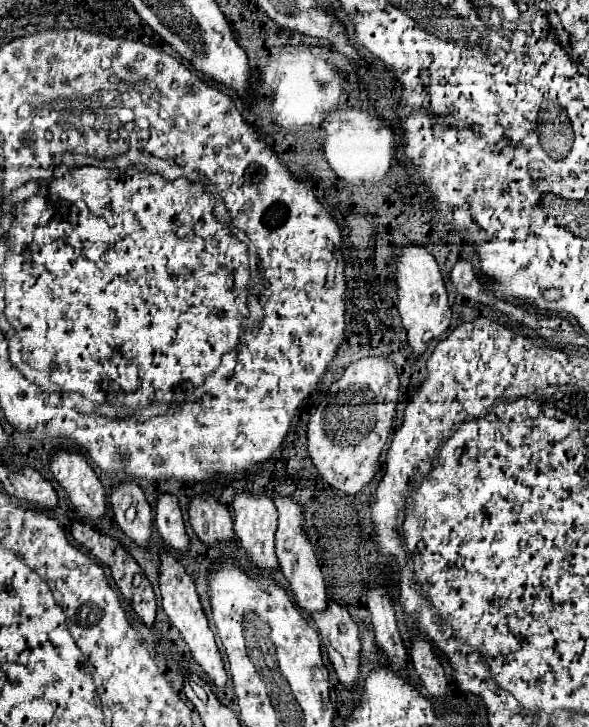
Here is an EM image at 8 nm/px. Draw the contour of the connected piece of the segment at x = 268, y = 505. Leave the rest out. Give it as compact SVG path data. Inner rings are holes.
M238 494L234 498L234 530L240 538L242 548L246 550L248 560L260 570L278 570L278 556L274 552L274 532L276 532L276 506L268 496Z

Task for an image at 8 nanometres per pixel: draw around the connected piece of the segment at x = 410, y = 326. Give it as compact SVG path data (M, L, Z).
M404 244L396 256L394 278L398 286L398 312L402 316L402 324L408 330L408 342L414 350L414 356L420 356L428 348L426 342L438 338L450 326L452 312L442 274L434 256L422 244Z

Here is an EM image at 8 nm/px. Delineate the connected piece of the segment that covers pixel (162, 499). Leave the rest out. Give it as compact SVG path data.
M172 494L158 496L156 516L154 518L156 518L156 528L158 528L160 536L162 536L162 540L170 548L174 548L178 554L188 554L190 538L186 534L182 512L180 512L176 496L172 496Z

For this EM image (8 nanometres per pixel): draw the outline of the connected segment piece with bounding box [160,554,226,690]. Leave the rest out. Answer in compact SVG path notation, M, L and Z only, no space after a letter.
M162 554L162 564L160 564L160 594L162 594L162 606L164 606L164 612L170 620L172 626L176 626L186 642L186 646L190 648L190 654L192 658L202 666L202 670L212 678L214 686L218 690L224 690L226 688L226 670L224 670L224 664L222 664L222 656L216 648L216 642L214 642L214 634L208 626L208 618L202 610L202 604L200 604L200 598L196 594L196 588L194 588L194 582L192 578L186 574L186 570L182 568L182 564L178 564L172 556L168 554Z

